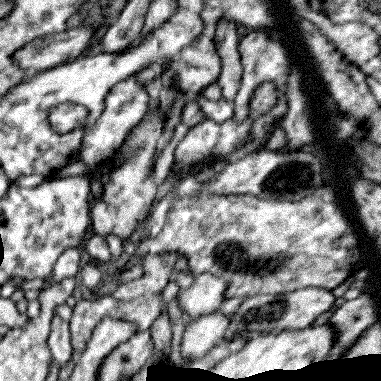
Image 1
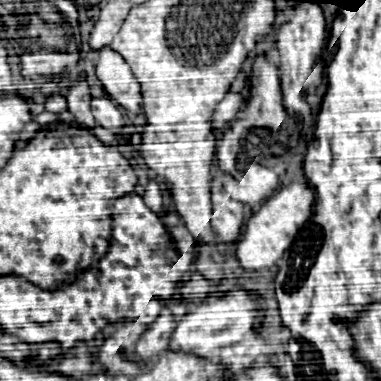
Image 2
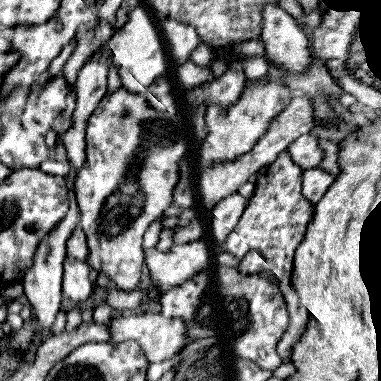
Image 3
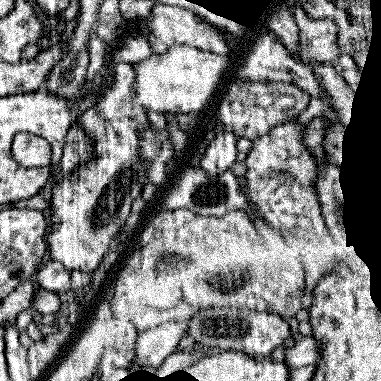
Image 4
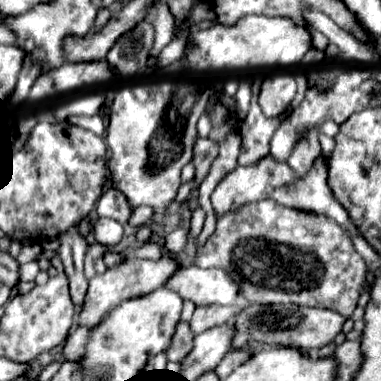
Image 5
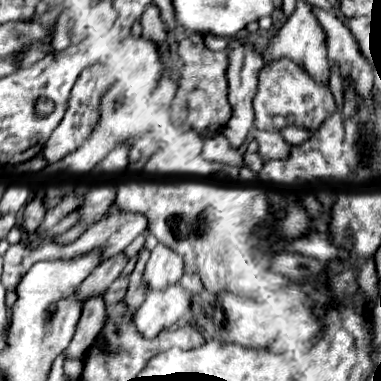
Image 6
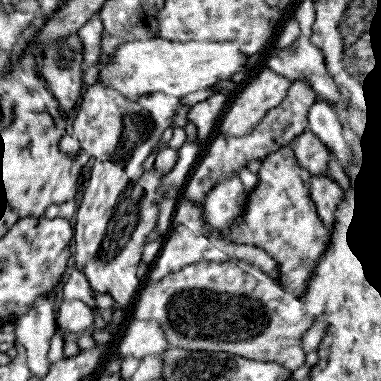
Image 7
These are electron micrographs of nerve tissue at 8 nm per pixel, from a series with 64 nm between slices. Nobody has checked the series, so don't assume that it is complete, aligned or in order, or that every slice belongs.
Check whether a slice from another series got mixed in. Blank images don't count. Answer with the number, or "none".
2

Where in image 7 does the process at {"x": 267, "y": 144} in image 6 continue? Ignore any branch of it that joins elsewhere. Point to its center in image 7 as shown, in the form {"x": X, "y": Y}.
{"x": 282, "y": 215}

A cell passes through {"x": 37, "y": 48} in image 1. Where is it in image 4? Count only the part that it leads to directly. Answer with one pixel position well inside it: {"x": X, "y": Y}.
{"x": 7, "y": 78}

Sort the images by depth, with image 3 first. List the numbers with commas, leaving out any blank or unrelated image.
3, 7, 5, 4, 1, 6

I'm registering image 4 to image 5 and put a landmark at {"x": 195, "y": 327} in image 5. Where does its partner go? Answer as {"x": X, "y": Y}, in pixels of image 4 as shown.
{"x": 131, "y": 332}

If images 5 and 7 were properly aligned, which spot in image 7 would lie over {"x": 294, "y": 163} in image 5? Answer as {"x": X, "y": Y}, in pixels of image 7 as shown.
{"x": 210, "y": 198}

